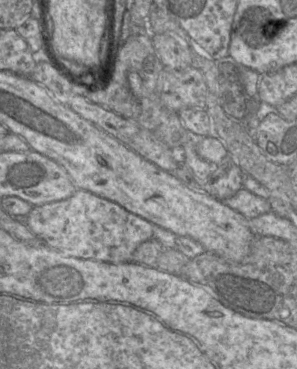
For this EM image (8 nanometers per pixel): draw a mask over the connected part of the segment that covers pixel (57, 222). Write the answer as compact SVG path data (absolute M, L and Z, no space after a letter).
M76 189L66 199L33 206L25 224L44 244L64 256L114 264L131 262L137 247L153 238L154 229L152 223L119 204L83 189Z

